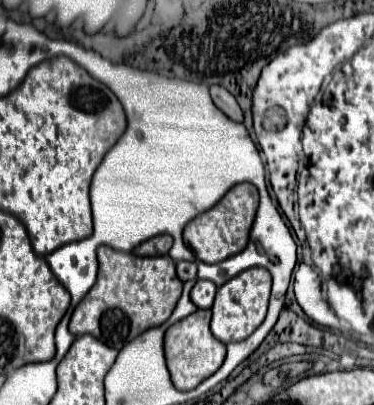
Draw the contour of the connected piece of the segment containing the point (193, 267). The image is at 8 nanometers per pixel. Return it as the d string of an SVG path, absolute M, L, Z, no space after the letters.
M179 261L177 263L177 275L181 281L197 279L197 263L195 261Z

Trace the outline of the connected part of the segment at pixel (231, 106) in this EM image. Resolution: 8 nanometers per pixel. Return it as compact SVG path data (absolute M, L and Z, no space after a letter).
M215 85L215 87L209 87L209 91L211 91L213 103L215 103L223 113L227 113L229 119L233 119L233 121L243 121L243 113L241 113L237 101L233 101L233 95L231 95L225 87L217 87L217 85Z

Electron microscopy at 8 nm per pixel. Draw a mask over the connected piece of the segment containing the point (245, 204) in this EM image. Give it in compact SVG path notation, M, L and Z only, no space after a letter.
M239 183L239 185L231 187L215 207L201 213L191 223L187 223L187 227L183 231L183 239L189 245L189 249L195 253L195 259L203 261L203 263L219 263L219 261L243 251L243 247L249 241L249 231L251 231L251 223L255 219L257 205L259 205L259 193L257 193L255 185Z

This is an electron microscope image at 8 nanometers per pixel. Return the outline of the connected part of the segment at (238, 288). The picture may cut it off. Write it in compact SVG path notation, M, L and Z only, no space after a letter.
M251 267L239 273L237 277L229 279L225 285L221 285L217 291L215 303L211 307L213 311L211 333L215 335L215 339L219 339L221 343L247 339L265 319L269 293L271 293L271 275L263 267Z

